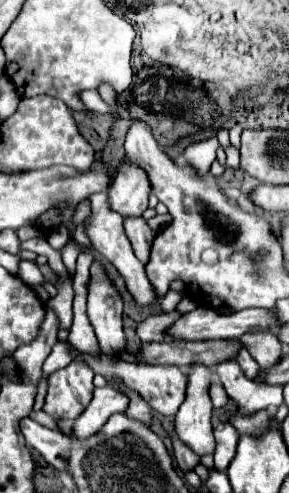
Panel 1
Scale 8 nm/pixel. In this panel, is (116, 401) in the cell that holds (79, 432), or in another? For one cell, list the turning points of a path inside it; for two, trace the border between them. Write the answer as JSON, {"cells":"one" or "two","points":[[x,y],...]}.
{"cells":"one","points":[[96,419]]}

